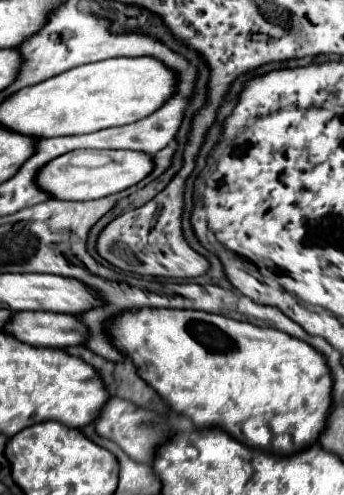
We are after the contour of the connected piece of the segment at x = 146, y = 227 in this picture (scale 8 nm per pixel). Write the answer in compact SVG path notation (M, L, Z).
M185 163L185 167L175 175L175 179L155 195L149 203L145 203L139 209L127 211L113 219L101 233L97 241L99 255L109 261L113 267L121 271L131 271L143 277L179 277L179 279L191 279L205 275L211 267L209 259L201 253L193 251L189 243L185 241L181 217L177 213L177 205L185 205L185 181L193 171L193 163Z

